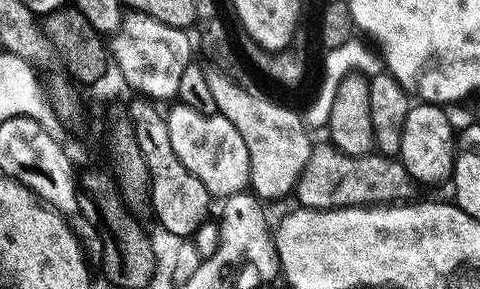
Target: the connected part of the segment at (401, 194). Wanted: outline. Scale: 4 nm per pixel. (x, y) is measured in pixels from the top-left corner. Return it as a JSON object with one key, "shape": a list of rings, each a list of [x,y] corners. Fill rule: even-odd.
{"shape":[[[331,142],[317,143],[312,157],[300,171],[294,187],[296,204],[302,208],[327,210],[330,208],[359,208],[361,206],[388,206],[393,202],[408,202],[418,191],[412,175],[399,159],[381,154],[351,156],[338,150]]]}

